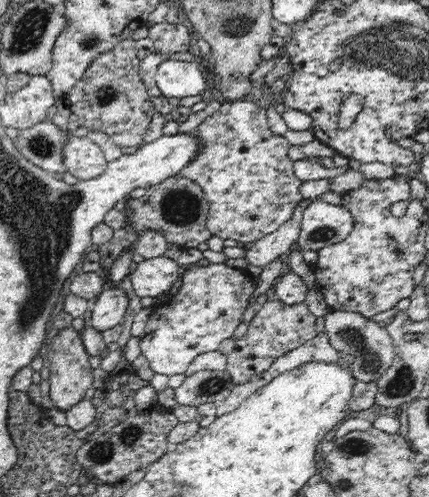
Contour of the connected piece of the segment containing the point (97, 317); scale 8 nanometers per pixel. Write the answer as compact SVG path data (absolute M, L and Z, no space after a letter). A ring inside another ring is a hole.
M104 288L104 292L91 302L90 321L92 327L101 333L114 328L118 322L123 322L124 313L128 308L128 297L123 289Z

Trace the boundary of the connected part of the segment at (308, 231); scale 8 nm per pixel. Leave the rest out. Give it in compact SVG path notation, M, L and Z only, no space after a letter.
M310 199L303 210L301 233L296 242L300 250L320 250L345 241L353 229L353 214L342 205Z

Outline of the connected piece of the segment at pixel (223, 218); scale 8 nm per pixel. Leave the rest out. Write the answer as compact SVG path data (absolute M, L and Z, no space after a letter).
M231 101L206 118L198 127L201 149L198 156L186 165L179 174L198 183L205 192L209 202L209 213L206 221L207 229L216 236L232 238L242 246L256 242L264 236L272 234L287 223L295 208L304 198L301 195L303 183L293 171L292 159L288 157L291 144L286 137L275 136L267 122L267 111L252 101Z

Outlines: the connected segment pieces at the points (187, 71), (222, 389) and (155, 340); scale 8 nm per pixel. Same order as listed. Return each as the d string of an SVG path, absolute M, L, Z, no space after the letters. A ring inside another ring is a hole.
M165 57L155 74L155 84L163 96L186 98L206 90L210 81L205 81L200 66L195 61L182 62Z
M201 370L185 378L174 390L174 399L178 405L198 408L204 402L226 400L235 387L228 371Z
M210 263L210 266L206 266L206 268L196 265L188 266L180 278L182 285L177 293L168 298L166 302L162 302L153 308L140 336L142 339L141 353L146 356L151 370L154 374L166 374L168 377L180 374L180 372L185 373L190 363L197 356L218 350L222 340L232 337L236 326L242 320L242 314L248 306L248 300L254 292L252 281L244 271L228 268L224 263Z

